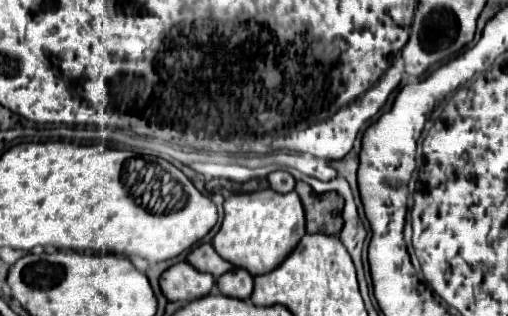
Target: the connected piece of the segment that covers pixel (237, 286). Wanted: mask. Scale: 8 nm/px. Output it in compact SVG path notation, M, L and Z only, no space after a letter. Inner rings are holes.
M232 269L216 279L216 285L222 295L234 299L248 299L252 295L254 277L244 269Z

